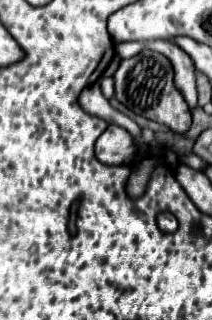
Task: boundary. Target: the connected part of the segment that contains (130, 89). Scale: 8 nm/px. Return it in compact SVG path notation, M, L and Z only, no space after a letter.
M146 48L140 54L136 54L134 58L122 60L112 78L114 78L116 98L120 102L124 102L132 112L136 112L148 120L154 120L158 124L164 124L172 132L178 132L178 134L184 134L190 128L190 124L192 124L190 108L174 86L172 64L164 54L152 52Z

